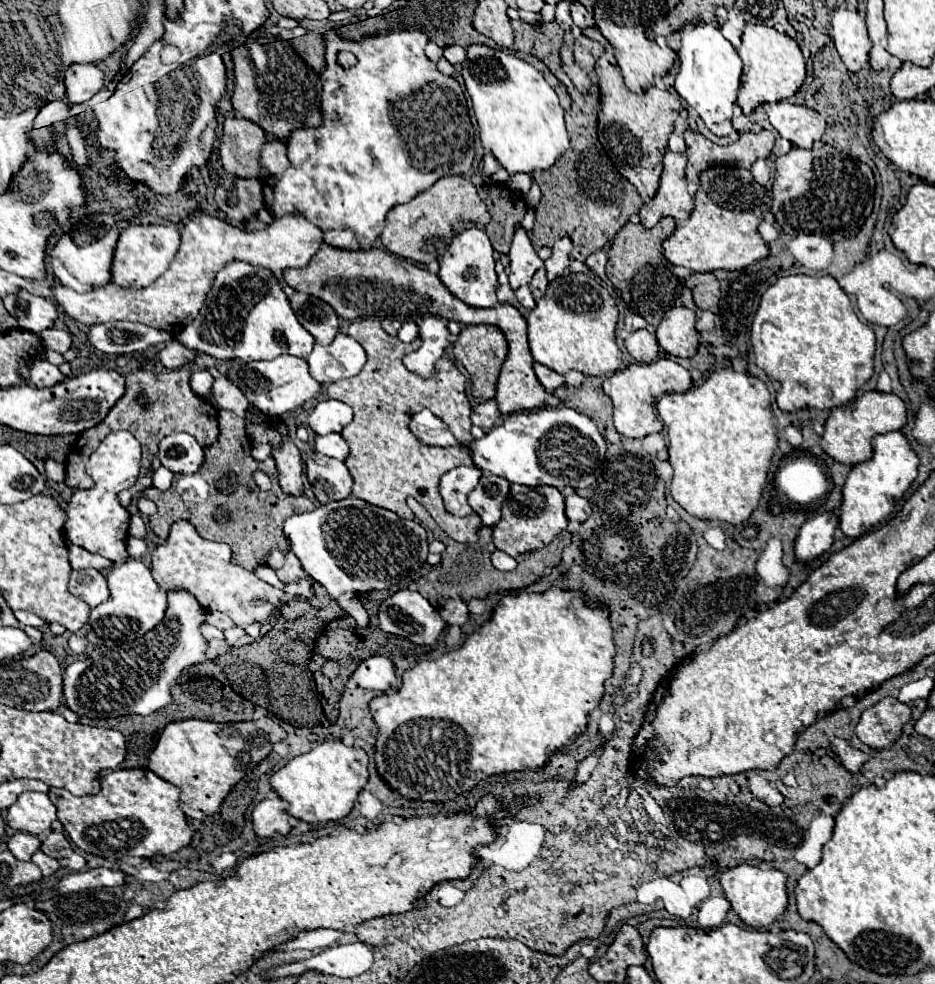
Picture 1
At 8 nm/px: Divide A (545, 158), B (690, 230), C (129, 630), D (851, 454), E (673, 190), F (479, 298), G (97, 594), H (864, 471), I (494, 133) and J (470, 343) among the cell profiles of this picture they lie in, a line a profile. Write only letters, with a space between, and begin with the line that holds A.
A I
B
C
D
E
F
G
H
J

